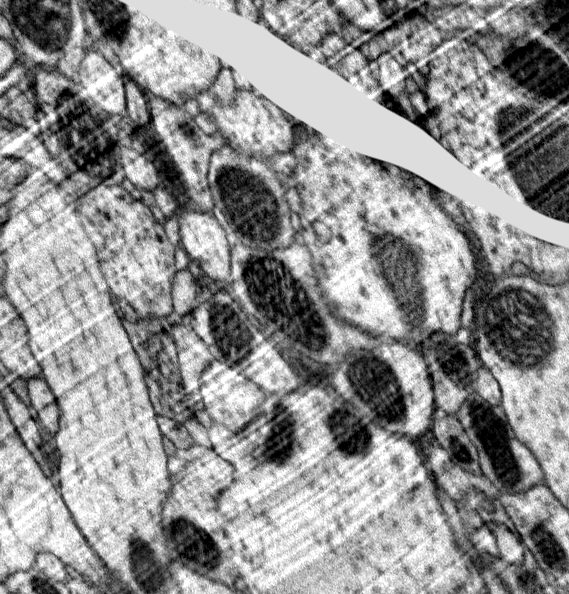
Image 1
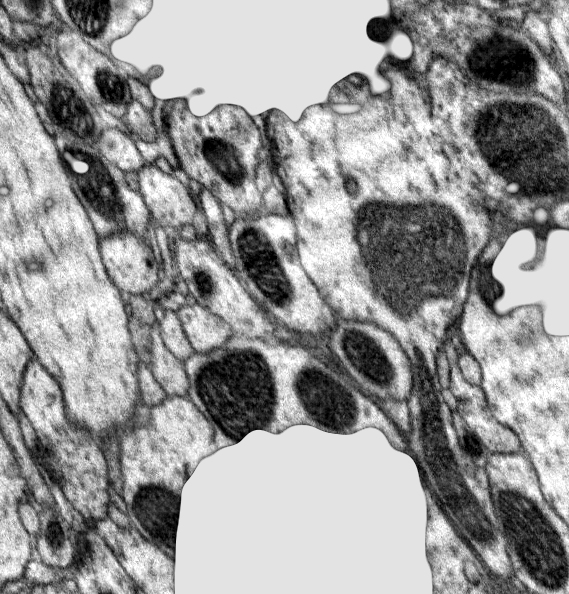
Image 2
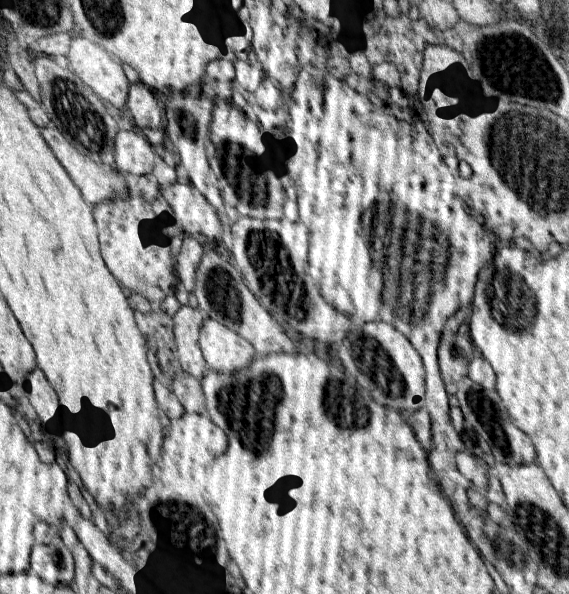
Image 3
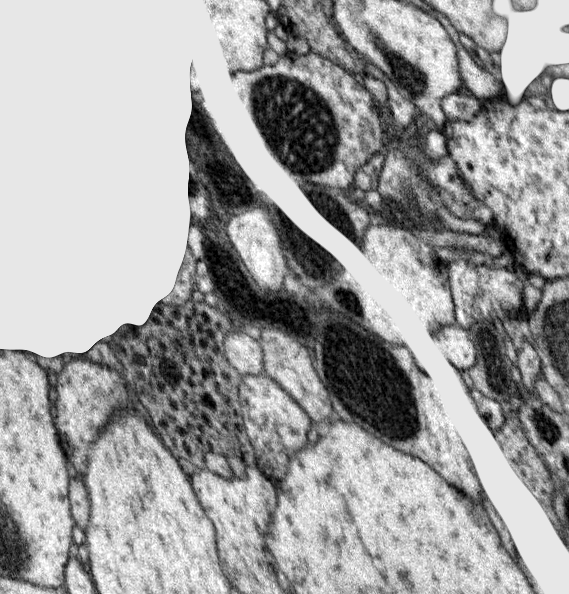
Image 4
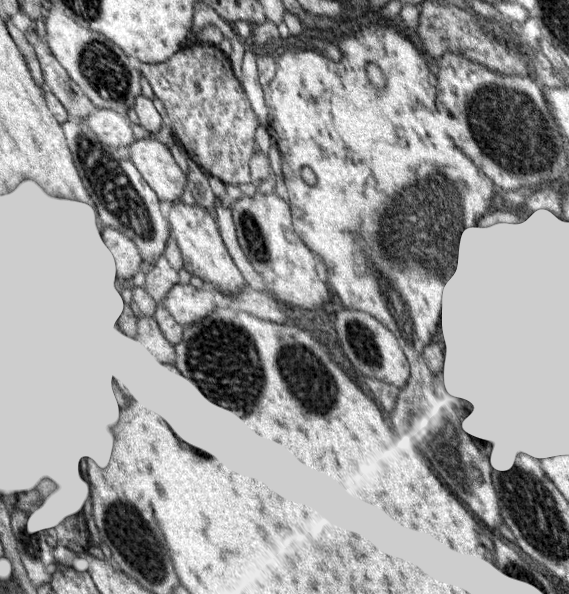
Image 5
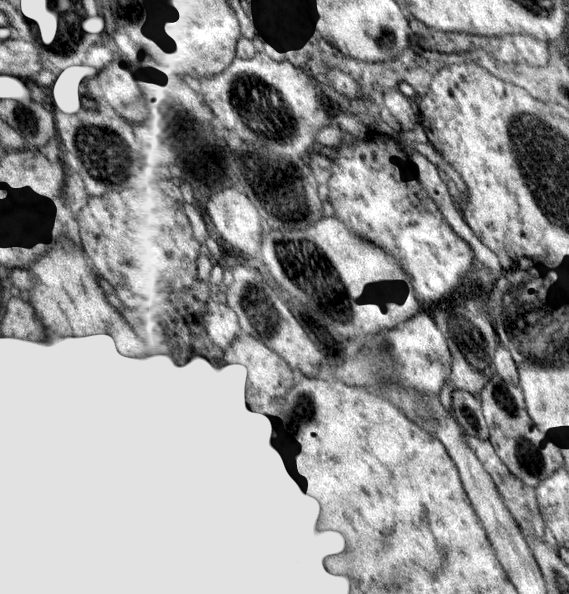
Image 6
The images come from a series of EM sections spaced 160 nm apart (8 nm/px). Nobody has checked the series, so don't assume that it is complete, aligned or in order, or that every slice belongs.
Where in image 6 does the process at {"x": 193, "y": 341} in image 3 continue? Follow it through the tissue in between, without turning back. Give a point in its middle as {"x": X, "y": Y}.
{"x": 223, "y": 326}

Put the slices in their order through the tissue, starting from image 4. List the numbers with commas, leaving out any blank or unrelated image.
4, 6, 1, 3, 2, 5

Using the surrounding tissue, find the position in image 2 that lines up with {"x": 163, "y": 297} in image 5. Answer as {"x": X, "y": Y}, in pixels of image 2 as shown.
{"x": 157, "y": 312}

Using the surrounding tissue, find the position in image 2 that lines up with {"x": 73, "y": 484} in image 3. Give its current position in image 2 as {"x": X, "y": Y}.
{"x": 73, "y": 484}

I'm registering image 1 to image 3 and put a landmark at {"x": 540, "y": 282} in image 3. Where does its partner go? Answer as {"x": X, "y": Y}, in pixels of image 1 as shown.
{"x": 535, "y": 293}

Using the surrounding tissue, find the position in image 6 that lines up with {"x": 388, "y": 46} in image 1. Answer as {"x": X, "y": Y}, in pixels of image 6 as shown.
{"x": 377, "y": 60}

